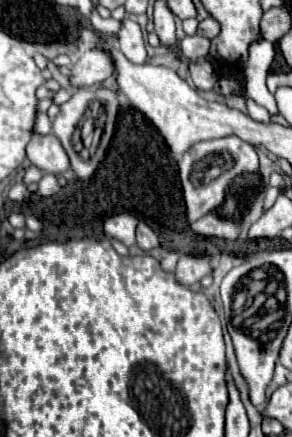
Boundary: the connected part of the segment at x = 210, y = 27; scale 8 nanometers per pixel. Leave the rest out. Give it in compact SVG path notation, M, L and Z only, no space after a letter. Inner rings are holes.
M207 17L205 21L199 23L199 27L197 27L197 35L207 37L207 39L217 37L217 35L219 35L219 23L217 23L213 17Z

